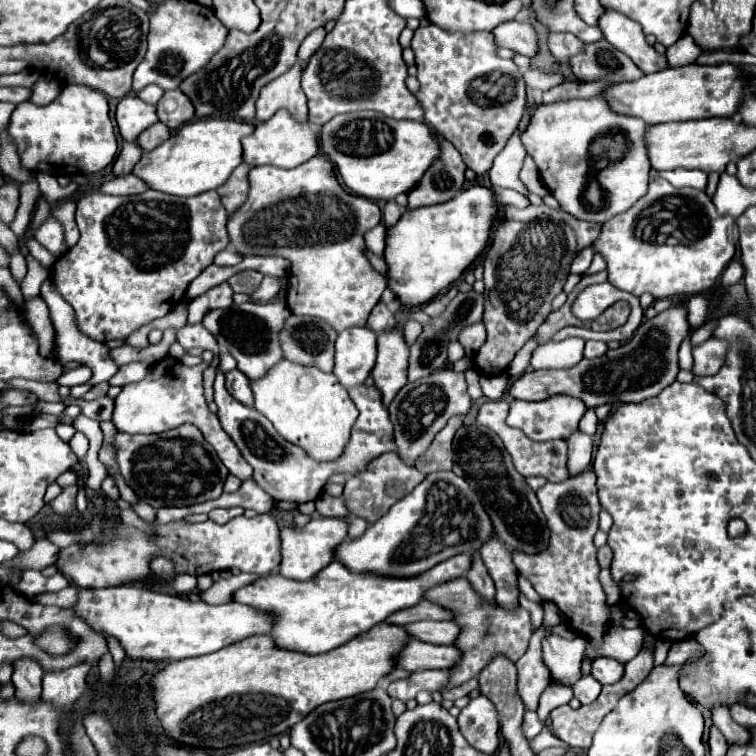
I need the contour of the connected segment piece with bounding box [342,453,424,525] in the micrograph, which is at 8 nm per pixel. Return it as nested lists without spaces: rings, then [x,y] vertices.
[[[384,453],[368,463],[368,469],[364,473],[358,473],[356,477],[350,477],[344,487],[344,505],[350,511],[350,515],[364,519],[368,525],[374,525],[382,515],[388,513],[388,509],[406,497],[420,481],[424,475],[416,471],[412,465],[404,463],[398,453]]]

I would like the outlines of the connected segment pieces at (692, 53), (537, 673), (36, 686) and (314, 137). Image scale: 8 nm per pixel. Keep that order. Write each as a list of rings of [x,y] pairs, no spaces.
[[[688,35],[680,37],[680,41],[676,41],[676,45],[666,49],[666,59],[668,59],[670,67],[696,63],[698,55],[702,55],[702,51],[698,49],[698,45],[694,45],[694,41]]]
[[[540,627],[532,639],[528,651],[516,661],[518,669],[518,693],[530,711],[536,711],[540,693],[550,685],[550,673],[542,661],[542,639],[548,637],[546,627]]]
[[[22,657],[14,663],[12,683],[16,687],[16,697],[24,697],[28,703],[36,703],[42,693],[42,667],[32,657]]]
[[[280,109],[274,117],[270,117],[264,123],[258,123],[254,133],[250,137],[244,137],[244,161],[250,165],[274,165],[274,167],[284,167],[292,169],[298,167],[300,163],[308,161],[318,153],[318,133],[312,131],[308,121],[296,121],[286,109]]]

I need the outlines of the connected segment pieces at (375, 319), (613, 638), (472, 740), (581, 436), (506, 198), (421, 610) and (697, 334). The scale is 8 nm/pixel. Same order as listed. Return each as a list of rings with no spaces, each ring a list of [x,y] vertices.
[[[380,301],[374,309],[372,309],[372,313],[370,313],[370,319],[368,319],[368,323],[366,323],[366,327],[368,329],[372,329],[374,333],[380,333],[380,331],[384,331],[386,329],[386,325],[390,323],[390,319],[392,319],[392,311]]]
[[[608,627],[602,643],[594,645],[592,641],[586,639],[586,657],[596,659],[596,657],[612,657],[618,663],[626,665],[636,653],[640,653],[644,643],[644,629],[624,629],[624,627]]]
[[[478,695],[458,715],[460,733],[466,741],[488,755],[498,751],[498,715],[488,697]]]
[[[576,429],[568,439],[568,471],[570,475],[576,475],[584,471],[592,461],[592,437]]]
[[[494,187],[494,191],[496,191],[496,195],[498,195],[498,201],[500,201],[502,205],[514,205],[514,207],[520,207],[520,209],[530,205],[530,201],[528,201],[524,195],[520,195],[520,193],[512,191],[512,189]]]
[[[420,601],[420,605],[416,605],[416,609],[404,609],[404,613],[396,613],[396,617],[388,617],[388,623],[394,625],[408,625],[414,621],[424,621],[424,619],[434,619],[434,621],[446,621],[452,619],[452,611],[436,605],[434,601]]]
[[[710,319],[706,325],[702,325],[700,329],[696,329],[696,331],[692,333],[692,345],[698,345],[698,343],[710,339],[710,337],[712,337],[710,333],[714,331],[714,327],[716,327],[716,319]]]

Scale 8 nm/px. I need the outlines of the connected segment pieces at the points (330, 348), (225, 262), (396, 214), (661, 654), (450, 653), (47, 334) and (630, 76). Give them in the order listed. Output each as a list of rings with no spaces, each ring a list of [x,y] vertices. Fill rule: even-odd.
[[[290,315],[278,339],[288,361],[332,371],[336,331],[324,319]]]
[[[231,249],[221,251],[214,258],[214,263],[220,266],[234,266],[242,261],[242,256]]]
[[[388,201],[388,203],[384,205],[382,215],[384,215],[384,225],[386,225],[386,227],[392,227],[392,225],[396,225],[398,219],[404,215],[404,209],[398,207],[396,201]]]
[[[656,641],[654,650],[654,667],[662,665],[665,662],[671,645],[671,641]]]
[[[412,639],[404,653],[400,653],[398,667],[430,667],[430,669],[454,669],[460,661],[460,649],[456,645],[432,645]]]
[[[40,295],[32,297],[32,299],[24,299],[24,313],[26,313],[28,323],[32,325],[36,337],[38,337],[40,355],[44,359],[54,359],[56,341],[54,341],[54,327],[50,321],[48,305],[44,303],[44,299]]]
[[[604,39],[584,45],[582,53],[570,57],[568,63],[572,73],[584,83],[588,81],[620,83],[620,81],[634,81],[644,75],[628,55],[620,53]]]

